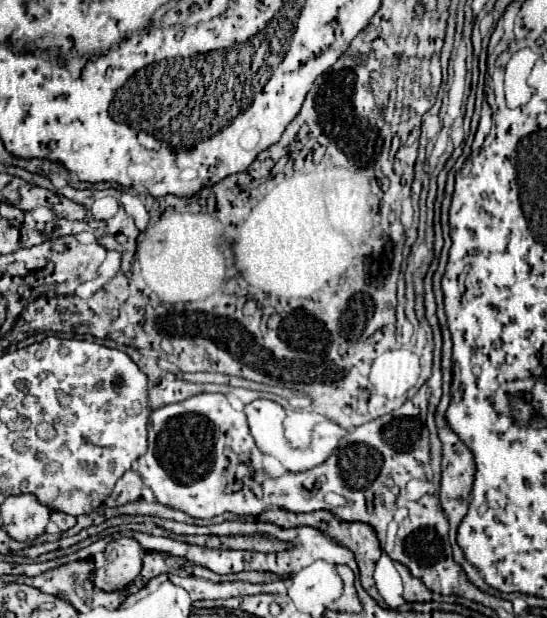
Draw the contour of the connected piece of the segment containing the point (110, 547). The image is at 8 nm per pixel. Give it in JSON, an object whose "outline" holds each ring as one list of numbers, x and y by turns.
{"outline":[[119,538,107,544,105,564,95,570,95,586,101,590,123,590,141,572,143,548,133,538]]}

